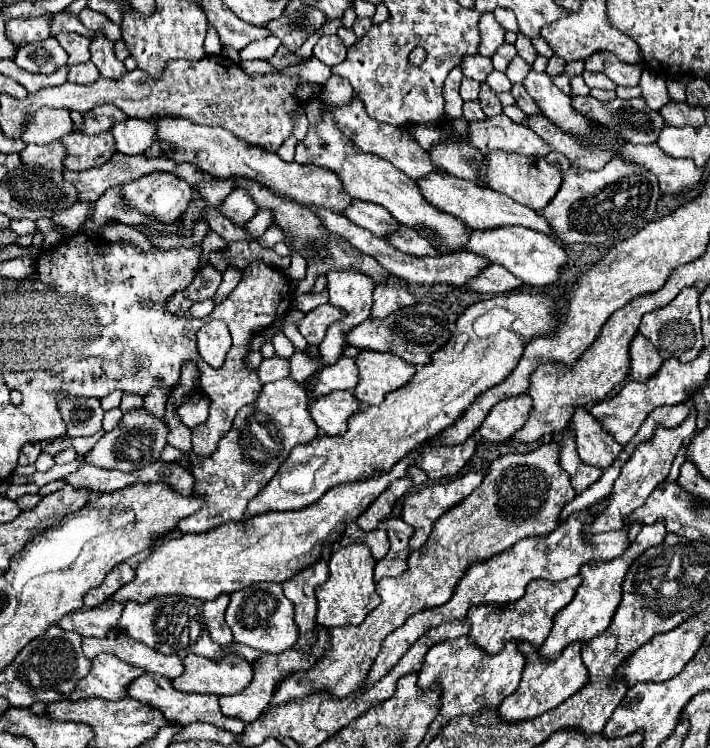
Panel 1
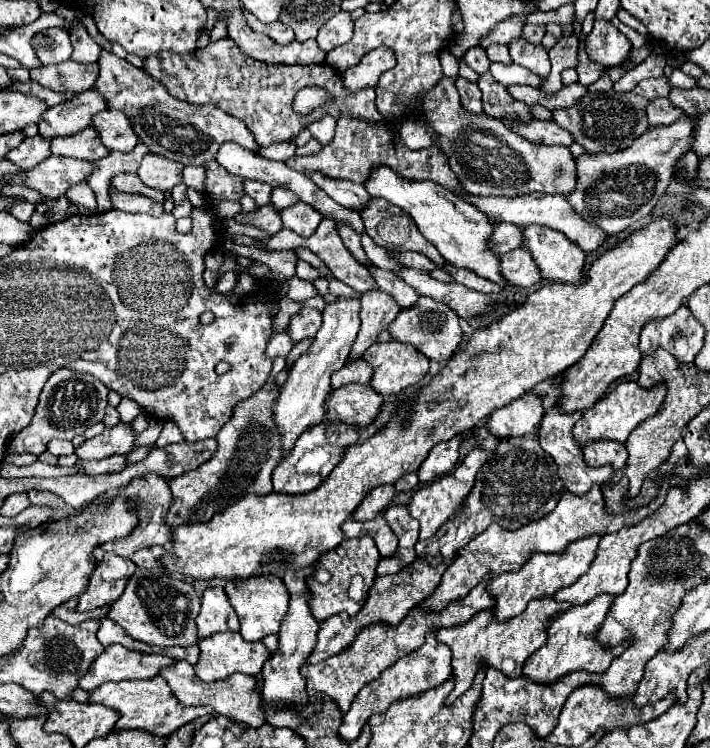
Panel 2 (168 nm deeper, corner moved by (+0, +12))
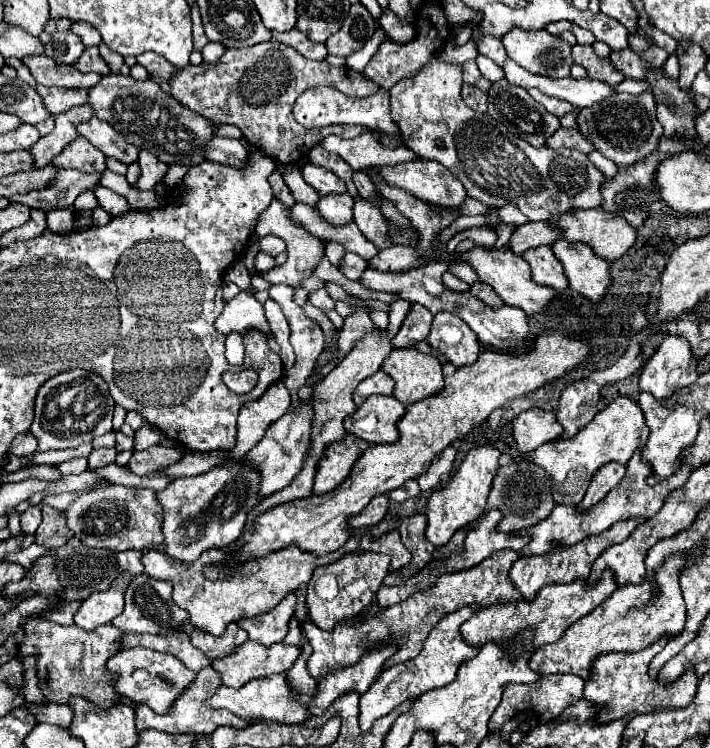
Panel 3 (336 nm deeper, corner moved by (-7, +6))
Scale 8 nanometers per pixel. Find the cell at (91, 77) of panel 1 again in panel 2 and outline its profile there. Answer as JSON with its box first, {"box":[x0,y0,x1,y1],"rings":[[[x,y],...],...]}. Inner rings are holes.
{"box":[30,60,98,94],"rings":[[[74,60],[30,70],[30,80],[58,94],[86,92],[94,86],[96,76],[98,76],[98,64],[76,64]]]}

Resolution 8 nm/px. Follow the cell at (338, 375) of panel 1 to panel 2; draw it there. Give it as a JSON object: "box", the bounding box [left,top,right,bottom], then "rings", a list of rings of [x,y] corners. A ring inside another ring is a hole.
{"box":[332,360,374,388],"rings":[[[358,360],[354,364],[348,362],[340,372],[336,372],[332,376],[332,388],[340,388],[340,386],[346,386],[346,384],[352,384],[352,382],[368,384],[372,374],[374,374],[374,370],[370,368],[370,364],[366,360]]]}

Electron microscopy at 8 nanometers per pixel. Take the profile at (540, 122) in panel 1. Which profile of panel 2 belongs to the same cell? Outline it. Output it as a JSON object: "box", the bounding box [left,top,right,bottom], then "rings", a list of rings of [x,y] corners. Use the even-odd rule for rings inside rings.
{"box":[554,65,674,154],"rings":[[[669,65],[664,69],[664,75],[660,78],[648,78],[642,80],[634,90],[618,94],[614,90],[608,92],[586,92],[578,104],[564,108],[564,110],[554,110],[554,122],[566,128],[568,132],[574,134],[576,142],[584,146],[590,154],[614,154],[618,150],[628,148],[638,136],[642,136],[648,130],[646,124],[646,104],[650,100],[668,96],[670,92],[670,74],[674,71]]]}

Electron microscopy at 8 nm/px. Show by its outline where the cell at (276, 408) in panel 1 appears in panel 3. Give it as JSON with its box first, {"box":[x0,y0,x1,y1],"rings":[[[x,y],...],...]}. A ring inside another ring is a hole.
{"box":[157,460,263,562],"rings":[[[229,460],[195,478],[173,480],[165,490],[159,492],[159,502],[165,510],[165,542],[157,546],[157,550],[169,554],[171,558],[193,562],[205,550],[229,546],[241,536],[249,510],[253,510],[263,500],[259,494],[259,482],[259,470],[251,464],[245,464],[243,460]]]}

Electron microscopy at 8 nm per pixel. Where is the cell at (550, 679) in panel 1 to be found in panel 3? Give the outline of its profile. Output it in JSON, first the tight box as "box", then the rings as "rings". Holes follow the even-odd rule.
{"box":[529,556,685,680],"rings":[[[671,556],[661,568],[657,568],[657,600],[653,600],[655,588],[649,582],[617,588],[615,594],[609,596],[591,614],[583,616],[573,626],[569,626],[559,642],[547,644],[541,650],[537,650],[529,660],[531,670],[535,670],[537,674],[575,674],[587,680],[595,660],[601,654],[641,652],[649,648],[653,642],[657,642],[661,636],[679,634],[685,626],[685,602],[679,588],[679,570],[683,568],[683,564],[683,556]]]}

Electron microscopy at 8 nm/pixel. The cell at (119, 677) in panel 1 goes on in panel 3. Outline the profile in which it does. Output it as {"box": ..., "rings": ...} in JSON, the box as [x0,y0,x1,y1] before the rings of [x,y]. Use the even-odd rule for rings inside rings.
{"box":[107,648,197,714],"rings":[[[129,648],[117,652],[107,660],[107,670],[115,676],[113,688],[117,694],[127,696],[133,702],[145,702],[151,710],[161,714],[169,710],[177,694],[181,694],[181,690],[185,690],[185,686],[189,686],[189,682],[193,682],[193,678],[197,676],[195,672],[185,668],[185,664],[179,658],[149,648]]]}

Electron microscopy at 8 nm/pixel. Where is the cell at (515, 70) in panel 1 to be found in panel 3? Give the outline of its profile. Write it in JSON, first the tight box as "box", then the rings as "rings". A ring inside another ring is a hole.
{"box":[479,38,507,66],"rings":[[[481,38],[481,42],[479,42],[479,52],[483,54],[483,56],[487,56],[487,58],[491,58],[495,64],[499,64],[499,66],[503,66],[505,64],[505,58],[507,58],[507,54],[505,54],[505,46],[503,46],[503,42],[497,38]]]}

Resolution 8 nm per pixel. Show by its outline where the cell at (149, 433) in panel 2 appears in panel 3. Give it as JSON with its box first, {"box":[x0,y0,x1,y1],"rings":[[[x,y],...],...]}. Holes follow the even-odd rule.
{"box":[129,444,185,476],"rings":[[[155,444],[147,450],[135,450],[131,460],[129,460],[129,468],[137,474],[137,476],[146,476],[153,472],[163,468],[163,466],[169,466],[173,462],[177,462],[181,456],[184,456],[185,452],[181,452],[179,448],[169,446],[161,446],[161,444]]]}

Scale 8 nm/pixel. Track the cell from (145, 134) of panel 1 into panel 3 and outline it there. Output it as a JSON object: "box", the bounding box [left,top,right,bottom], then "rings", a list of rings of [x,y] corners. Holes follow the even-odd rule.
{"box":[77,118,139,164],"rings":[[[91,118],[89,122],[83,122],[81,126],[77,126],[79,136],[85,136],[95,148],[99,148],[105,156],[117,158],[125,164],[133,164],[137,162],[139,156],[139,148],[133,146],[131,142],[127,142],[113,126],[109,126],[107,122],[99,120],[99,118]]]}

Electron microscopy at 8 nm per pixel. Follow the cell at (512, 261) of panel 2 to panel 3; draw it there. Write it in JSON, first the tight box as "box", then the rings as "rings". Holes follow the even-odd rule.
{"box":[523,246,567,292],"rings":[[[539,246],[539,248],[527,250],[523,254],[523,260],[531,266],[533,282],[537,282],[541,286],[549,286],[555,292],[563,292],[567,288],[565,274],[561,274],[561,264],[557,262],[557,258],[549,250],[549,246]]]}

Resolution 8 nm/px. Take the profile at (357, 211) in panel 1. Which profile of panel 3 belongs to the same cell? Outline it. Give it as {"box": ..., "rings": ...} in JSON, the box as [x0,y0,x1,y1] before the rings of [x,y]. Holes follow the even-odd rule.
{"box":[301,164,347,196],"rings":[[[305,164],[301,172],[303,172],[305,182],[309,186],[313,186],[321,196],[325,196],[325,194],[345,194],[347,192],[345,182],[341,178],[337,178],[333,172],[321,168],[321,166]]]}

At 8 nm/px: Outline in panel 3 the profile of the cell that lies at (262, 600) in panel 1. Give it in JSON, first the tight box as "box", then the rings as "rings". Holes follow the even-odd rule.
{"box":[237,592,295,646],"rings":[[[289,592],[273,610],[265,612],[265,614],[257,614],[253,618],[241,618],[241,622],[237,622],[251,640],[263,644],[263,646],[271,646],[275,642],[281,642],[287,634],[287,624],[293,616],[295,610],[295,594]]]}

